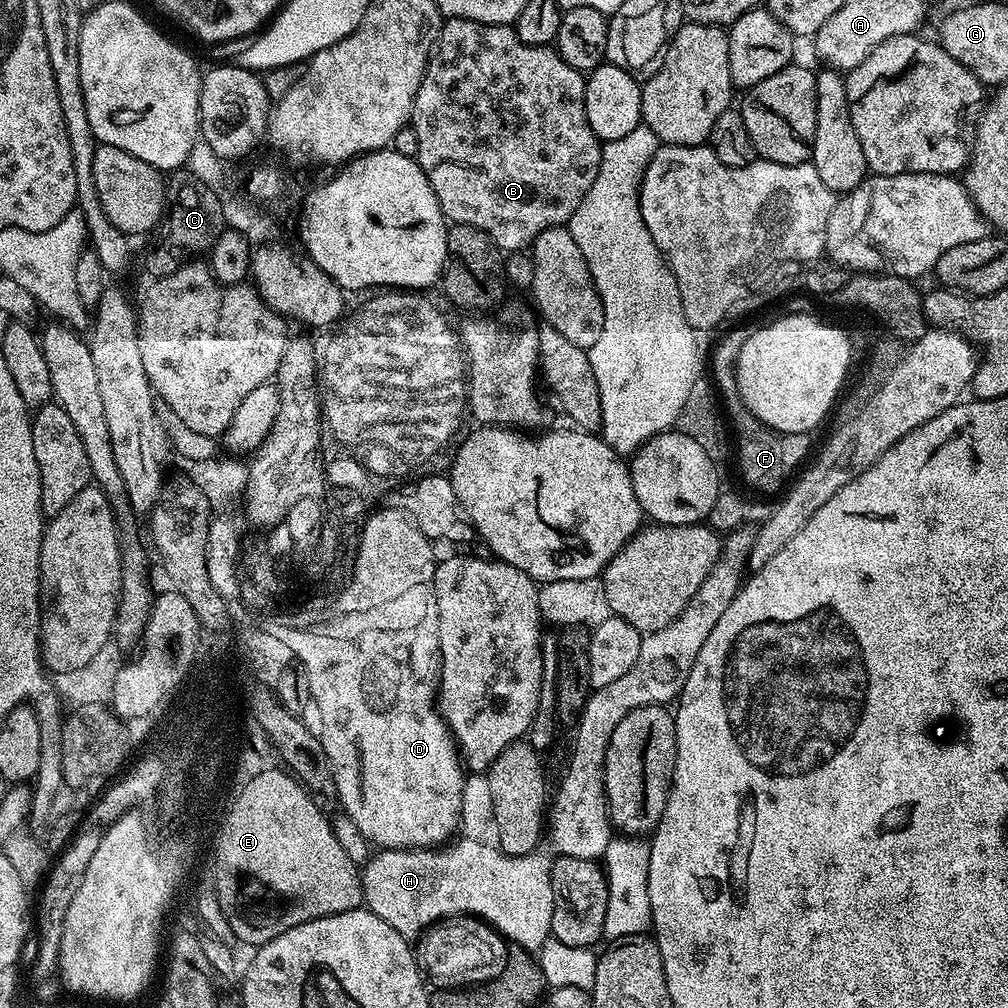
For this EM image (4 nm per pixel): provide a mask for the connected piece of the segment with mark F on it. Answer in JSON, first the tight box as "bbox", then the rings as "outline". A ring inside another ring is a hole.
{"bbox":[712,327,813,493],"outline":[[[747,327],[732,328],[717,342],[716,349],[712,352],[712,380],[716,383],[714,392],[722,405],[723,415],[725,417],[728,415],[728,420],[736,431],[734,456],[736,454],[740,459],[740,472],[744,475],[745,482],[760,492],[778,491],[779,493],[785,487],[784,479],[792,471],[795,473],[809,459],[813,451],[811,440],[813,437],[806,432],[773,432],[744,405],[740,391],[736,388],[736,363],[742,346],[746,346],[748,333]],[[808,451],[810,451],[809,456]]]}

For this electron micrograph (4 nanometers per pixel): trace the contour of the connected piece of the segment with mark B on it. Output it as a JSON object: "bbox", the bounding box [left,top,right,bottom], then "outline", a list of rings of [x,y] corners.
{"bbox":[410,18,602,250],"outline":[[[451,18],[441,23],[436,46],[428,58],[424,77],[418,86],[418,94],[414,98],[410,126],[416,131],[418,138],[415,159],[420,169],[426,174],[445,217],[452,224],[469,224],[482,230],[500,250],[505,250],[504,248],[527,249],[532,241],[538,238],[538,234],[542,234],[547,228],[567,225],[574,210],[578,210],[586,190],[590,190],[590,182],[598,178],[598,166],[600,165],[602,142],[596,137],[586,118],[584,82],[585,77],[582,73],[570,67],[555,47],[522,42],[518,38],[515,27],[507,24],[483,24],[473,20]]]}

